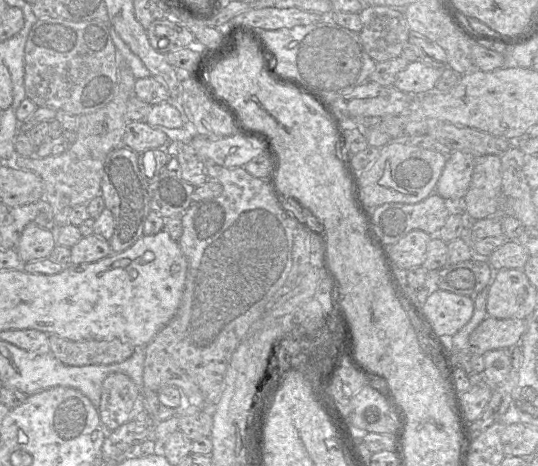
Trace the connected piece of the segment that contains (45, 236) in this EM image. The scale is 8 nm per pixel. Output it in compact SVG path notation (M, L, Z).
M29 223L24 228L16 247L23 263L48 258L57 245L51 230Z

